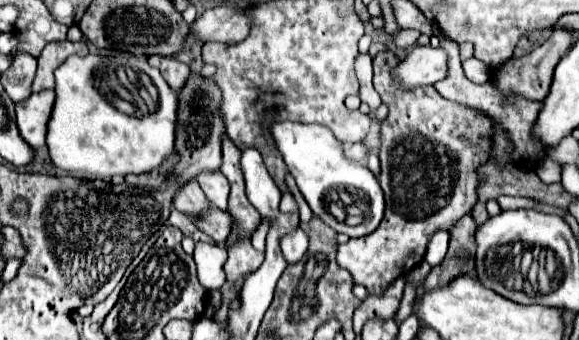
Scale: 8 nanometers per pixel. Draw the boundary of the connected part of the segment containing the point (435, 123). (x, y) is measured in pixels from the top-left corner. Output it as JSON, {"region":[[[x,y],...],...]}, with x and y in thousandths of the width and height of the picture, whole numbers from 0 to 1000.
{"region":[[[661,150],[644,174],[644,250],[655,268],[661,303],[672,315],[668,350],[658,362],[658,556],[665,568],[665,632],[658,662],[634,697],[603,703],[599,715],[582,726],[582,774],[599,791],[613,832],[630,838],[641,868],[658,868],[661,850],[672,844],[679,821],[706,803],[720,785],[741,715],[741,697],[758,674],[775,674],[817,615],[824,597],[824,491],[834,485],[834,456],[841,456],[841,421],[827,421],[820,409],[820,385],[834,385],[834,362],[820,350],[820,326],[813,315],[779,303],[748,256],[724,256],[717,268],[696,268],[682,256],[675,232],[675,197],[686,185],[682,156]]]}

